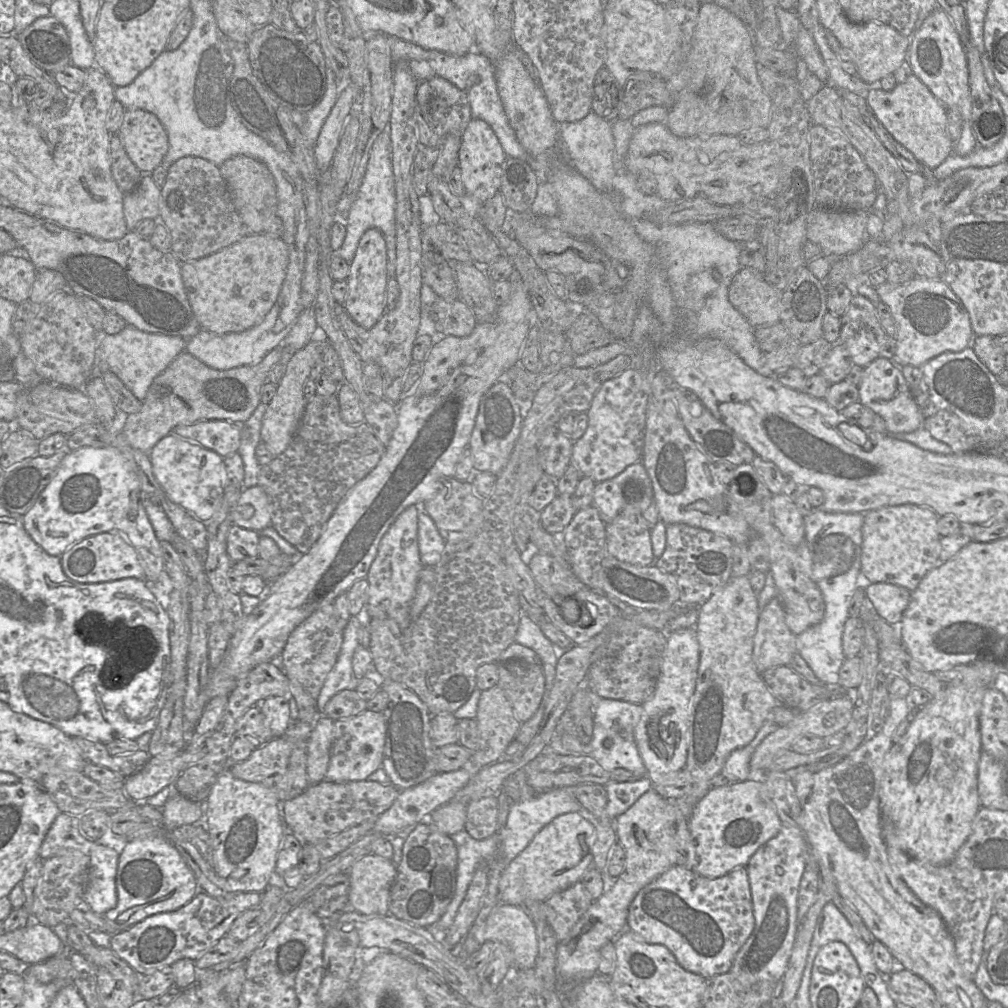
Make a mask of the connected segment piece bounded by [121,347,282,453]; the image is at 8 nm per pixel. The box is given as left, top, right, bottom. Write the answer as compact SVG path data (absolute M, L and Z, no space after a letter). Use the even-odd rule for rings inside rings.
M276 347L257 364L218 370L209 367L189 352L183 351L154 378L148 389L146 398L142 402L140 411L129 414L125 418L121 433L131 447L148 453L160 439L171 433L178 425L193 424L200 420L211 419L243 423L251 416L257 405L261 402L261 388L268 381L270 370L281 358L282 350L280 347Z

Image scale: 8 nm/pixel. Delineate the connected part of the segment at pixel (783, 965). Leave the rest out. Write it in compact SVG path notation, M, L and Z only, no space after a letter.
M782 824L780 831L750 857L746 870L755 926L734 957L731 969L740 982L777 982L788 967L798 931L797 900L802 874L807 866L808 844L800 828Z

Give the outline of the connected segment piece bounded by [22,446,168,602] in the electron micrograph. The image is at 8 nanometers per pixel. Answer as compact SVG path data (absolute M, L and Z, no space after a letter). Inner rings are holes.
M84 446L66 454L52 480L23 515L22 523L34 542L48 554L58 557L85 538L102 533L121 535L138 553L144 569L144 581L152 586L154 596L162 602L165 586L168 585L164 557L161 543L143 506L145 498L141 490L139 473L131 455L111 446L102 448Z

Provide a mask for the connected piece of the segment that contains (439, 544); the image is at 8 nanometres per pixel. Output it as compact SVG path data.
M424 508L418 516L418 542L422 564L434 568L440 561L446 539Z

